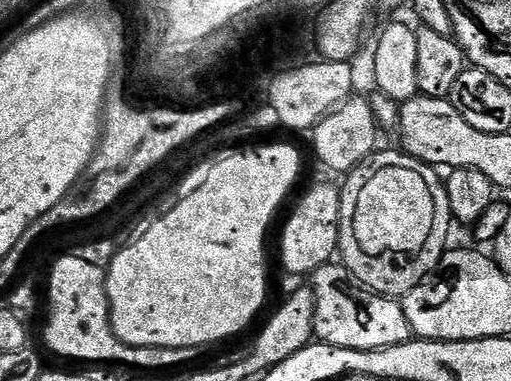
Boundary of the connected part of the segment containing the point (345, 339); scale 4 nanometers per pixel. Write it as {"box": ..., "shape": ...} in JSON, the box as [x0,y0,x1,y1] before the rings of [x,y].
{"box":[311,263,410,353],"shape":[[[341,263],[319,267],[311,275],[313,290],[313,331],[318,342],[337,349],[358,349],[369,353],[373,349],[390,349],[410,340],[407,315],[403,315],[400,300],[370,293],[358,285]]]}

